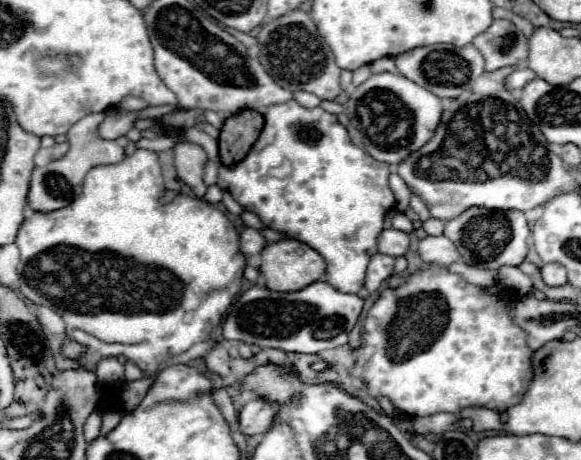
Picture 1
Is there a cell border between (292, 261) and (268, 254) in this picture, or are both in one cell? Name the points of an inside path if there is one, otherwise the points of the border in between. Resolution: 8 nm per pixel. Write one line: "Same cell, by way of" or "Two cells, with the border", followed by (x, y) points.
Same cell, by way of (280, 255)

